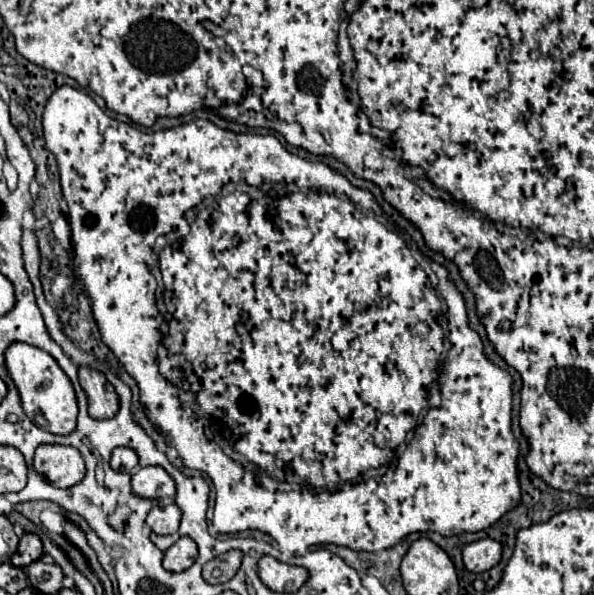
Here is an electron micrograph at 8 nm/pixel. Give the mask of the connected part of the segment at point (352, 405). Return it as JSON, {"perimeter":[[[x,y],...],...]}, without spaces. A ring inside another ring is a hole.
{"perimeter":[[[62,85],[62,87],[58,87],[58,89],[56,89],[56,91],[54,91],[54,93],[52,93],[52,97],[50,97],[50,99],[48,99],[48,103],[46,103],[46,107],[44,107],[44,115],[42,115],[42,125],[44,125],[44,139],[46,139],[46,149],[50,149],[50,153],[54,153],[54,157],[56,157],[56,161],[58,161],[58,171],[60,171],[60,185],[62,185],[62,195],[64,195],[64,199],[66,199],[66,203],[68,203],[68,221],[70,221],[70,231],[72,231],[72,243],[74,243],[74,245],[72,245],[72,263],[74,263],[74,265],[76,265],[76,269],[74,269],[74,275],[76,275],[76,277],[78,277],[78,279],[80,279],[80,281],[82,281],[82,285],[84,285],[84,289],[86,289],[86,291],[88,291],[88,297],[90,297],[90,301],[92,301],[92,315],[94,315],[94,321],[96,321],[96,325],[98,325],[98,331],[100,331],[100,337],[102,337],[102,341],[104,341],[104,343],[106,343],[106,345],[108,345],[108,347],[110,347],[110,351],[112,351],[112,353],[114,353],[114,355],[116,355],[116,357],[118,357],[118,361],[120,361],[120,363],[122,363],[122,365],[124,365],[124,369],[126,369],[126,373],[128,373],[128,375],[130,375],[130,377],[132,377],[132,379],[134,379],[134,381],[136,381],[136,383],[138,383],[138,389],[140,389],[140,405],[142,405],[142,407],[144,407],[144,413],[146,413],[146,417],[148,417],[148,419],[150,419],[150,423],[152,423],[152,425],[154,425],[154,427],[156,427],[156,429],[158,429],[158,431],[160,431],[160,435],[162,435],[162,437],[164,437],[164,441],[166,441],[166,445],[168,445],[168,447],[172,447],[172,449],[176,449],[176,451],[178,451],[178,457],[180,457],[180,461],[182,461],[182,465],[184,465],[184,467],[188,467],[188,469],[196,469],[196,471],[202,471],[202,473],[206,473],[206,475],[208,475],[208,477],[210,477],[210,479],[212,479],[212,483],[214,483],[214,487],[216,487],[216,507],[214,507],[214,517],[212,517],[212,525],[214,525],[214,529],[216,529],[216,531],[218,531],[218,533],[242,533],[242,531],[246,531],[246,529],[252,529],[252,531],[262,531],[262,533],[266,533],[266,535],[270,535],[270,537],[272,537],[272,539],[274,539],[274,541],[276,541],[276,543],[278,543],[278,549],[280,549],[280,551],[282,551],[282,553],[300,553],[300,551],[304,551],[304,549],[310,549],[310,547],[320,547],[320,545],[328,545],[328,543],[330,543],[330,545],[340,545],[340,547],[350,547],[350,549],[352,549],[352,551],[382,551],[382,549],[390,549],[390,547],[394,547],[394,545],[398,545],[398,543],[400,543],[400,541],[402,541],[402,539],[404,539],[404,537],[406,537],[406,535],[410,535],[410,533],[426,533],[426,531],[436,531],[436,533],[440,533],[440,535],[444,535],[444,537],[450,537],[450,535],[458,535],[458,533],[476,533],[476,531],[482,531],[482,529],[488,529],[488,527],[492,527],[492,525],[494,525],[494,523],[496,523],[496,521],[498,521],[498,519],[500,519],[500,517],[502,517],[502,515],[504,515],[504,513],[508,513],[508,511],[512,511],[512,509],[514,509],[514,507],[516,507],[516,505],[518,505],[518,501],[520,501],[520,497],[522,497],[522,493],[520,493],[520,483],[518,483],[518,455],[520,455],[520,445],[518,445],[518,441],[516,441],[516,437],[514,437],[514,433],[512,433],[512,375],[510,375],[510,373],[508,373],[508,371],[506,371],[506,369],[500,369],[500,367],[498,367],[498,365],[494,365],[494,363],[492,363],[492,361],[490,361],[490,359],[488,359],[488,357],[486,357],[486,353],[484,353],[484,345],[482,345],[482,339],[480,339],[480,335],[478,335],[478,333],[476,333],[476,331],[474,331],[474,329],[470,329],[470,325],[468,325],[468,315],[466,315],[466,303],[464,303],[464,297],[462,297],[462,293],[460,293],[460,291],[458,291],[458,287],[456,287],[456,285],[454,285],[454,283],[452,283],[452,281],[450,281],[450,273],[448,273],[448,269],[446,269],[446,267],[444,267],[444,265],[440,265],[440,263],[432,263],[432,269],[434,269],[434,273],[436,273],[436,275],[438,275],[438,279],[440,279],[440,283],[438,283],[438,291],[440,291],[440,293],[442,293],[442,297],[444,297],[444,301],[446,301],[446,305],[448,305],[448,337],[446,337],[446,341],[448,341],[448,343],[450,343],[450,351],[448,351],[448,357],[446,357],[446,359],[444,359],[444,363],[442,363],[442,353],[444,353],[444,329],[442,329],[442,325],[440,325],[440,317],[442,317],[442,313],[444,313],[444,311],[442,311],[442,303],[440,303],[440,299],[438,299],[438,293],[436,293],[436,289],[434,289],[434,287],[432,287],[432,285],[430,285],[430,281],[428,281],[428,275],[426,275],[426,273],[424,273],[424,271],[422,271],[422,267],[420,267],[420,265],[418,265],[418,263],[416,263],[416,259],[414,259],[414,257],[412,257],[412,253],[410,253],[410,249],[408,249],[408,245],[406,245],[406,241],[404,241],[404,239],[402,239],[402,237],[400,237],[400,235],[398,235],[398,233],[394,233],[394,231],[388,231],[388,229],[386,229],[386,227],[384,227],[384,225],[382,225],[382,223],[380,223],[380,221],[378,221],[378,219],[374,219],[374,217],[368,217],[368,215],[364,215],[364,213],[362,213],[362,211],[360,211],[360,209],[358,209],[358,207],[356,207],[356,205],[360,205],[360,207],[361,207],[361,208],[362,208],[362,207],[372,207],[372,209],[378,209],[378,205],[379,205],[379,204],[378,204],[378,203],[377,203],[377,201],[376,201],[376,200],[375,200],[375,198],[374,198],[374,196],[373,196],[373,195],[372,195],[372,194],[371,194],[371,192],[369,192],[369,191],[367,191],[367,190],[363,190],[363,189],[360,189],[360,188],[357,188],[357,187],[355,187],[355,186],[353,186],[353,185],[352,185],[352,184],[351,184],[351,183],[350,183],[350,181],[348,181],[348,179],[346,179],[346,177],[344,177],[344,175],[340,175],[340,173],[338,173],[338,171],[334,171],[334,169],[330,169],[330,167],[328,167],[328,165],[324,165],[324,163],[320,163],[320,161],[306,161],[306,159],[302,159],[302,157],[298,157],[298,155],[294,155],[294,153],[290,153],[290,151],[288,151],[288,149],[286,149],[286,147],[284,147],[284,145],[282,145],[282,143],[280,143],[280,141],[278,141],[278,139],[276,139],[276,137],[274,137],[274,135],[254,135],[254,133],[248,133],[248,135],[246,135],[246,133],[234,133],[234,131],[228,131],[228,129],[222,129],[222,127],[218,127],[218,125],[214,125],[214,123],[212,123],[212,121],[208,121],[208,119],[192,119],[192,121],[190,121],[190,123],[184,123],[184,125],[176,125],[176,127],[170,127],[170,129],[160,129],[160,131],[156,131],[156,133],[144,133],[144,131],[140,131],[140,129],[136,129],[136,127],[132,127],[132,125],[128,125],[128,123],[122,123],[122,121],[116,121],[116,119],[112,119],[112,117],[108,117],[108,115],[106,115],[106,113],[104,113],[104,111],[102,111],[102,109],[100,109],[100,107],[98,107],[98,105],[96,105],[96,101],[94,101],[94,99],[92,99],[92,97],[90,97],[90,95],[88,95],[88,93],[84,93],[84,91],[80,91],[80,89],[74,89],[74,87],[70,87],[70,85]],[[230,181],[232,181],[232,183],[240,183],[240,185],[246,185],[246,187],[248,187],[248,189],[236,189],[236,191],[232,191],[232,193],[230,193],[230,195],[226,195],[226,197],[222,197],[222,199],[220,199],[220,201],[218,201],[218,203],[212,203],[212,205],[208,205],[208,207],[206,207],[206,209],[202,209],[202,211],[200,211],[200,213],[198,213],[198,215],[196,215],[196,219],[194,219],[194,221],[192,221],[192,225],[190,225],[190,233],[188,233],[188,235],[186,235],[186,237],[182,237],[182,239],[181,239],[181,236],[180,236],[180,233],[179,233],[179,230],[175,230],[175,231],[173,231],[173,232],[171,232],[171,233],[170,233],[170,231],[172,231],[172,229],[174,229],[174,225],[178,225],[178,221],[180,221],[180,219],[182,219],[182,217],[184,217],[184,213],[186,213],[186,211],[188,211],[188,209],[192,209],[192,207],[194,207],[194,205],[198,205],[198,203],[202,203],[202,201],[204,201],[204,199],[206,199],[206,197],[212,197],[212,195],[216,195],[216,193],[218,193],[218,191],[220,191],[220,187],[222,187],[222,185],[224,185],[224,183],[230,183]],[[342,194],[344,194],[344,195],[346,195],[346,196],[347,196],[347,197],[348,197],[348,198],[349,198],[349,199],[350,199],[350,200],[351,200],[351,201],[352,201],[352,202],[353,202],[353,203],[354,203],[354,204],[356,204],[356,205],[350,205],[350,201],[342,201],[342,197],[338,197],[338,195],[342,195]],[[156,239],[158,239],[158,243],[157,243],[157,245],[159,245],[159,246],[158,246],[158,247],[160,247],[160,246],[161,246],[161,247],[162,247],[162,246],[165,246],[165,245],[166,245],[166,247],[164,247],[164,249],[162,249],[162,251],[160,251],[160,253],[158,253],[158,265],[160,265],[160,270],[159,270],[159,269],[158,269],[158,267],[156,267],[156,269],[150,269],[150,271],[151,271],[151,273],[152,273],[152,274],[153,274],[153,275],[154,275],[154,277],[155,277],[155,279],[156,279],[156,281],[157,281],[157,284],[158,284],[158,287],[157,287],[157,290],[156,290],[156,281],[154,281],[154,277],[152,277],[152,275],[150,275],[150,271],[148,271],[148,267],[150,267],[150,265],[152,265],[152,263],[156,263],[156,253],[154,253],[154,245],[152,245],[152,243],[156,243]],[[156,305],[157,305],[157,307],[158,307],[158,309],[159,309],[159,311],[160,311],[160,312],[161,312],[161,313],[162,313],[162,314],[166,314],[166,313],[167,313],[167,311],[168,311],[168,313],[170,313],[170,321],[168,321],[168,333],[166,333],[166,337],[164,337],[164,347],[166,347],[166,349],[168,349],[168,357],[170,357],[170,359],[172,359],[172,363],[174,363],[174,367],[176,367],[176,369],[178,369],[178,371],[180,371],[180,373],[182,373],[182,389],[184,389],[184,391],[190,391],[190,393],[194,393],[194,395],[196,395],[196,403],[198,403],[198,405],[200,405],[200,409],[202,409],[202,411],[204,411],[204,413],[206,413],[206,417],[208,417],[208,423],[210,423],[210,431],[216,431],[216,435],[220,435],[220,437],[222,437],[222,439],[226,439],[226,441],[228,441],[228,443],[230,443],[230,447],[232,447],[232,449],[234,449],[234,451],[238,451],[238,453],[240,453],[240,455],[244,455],[244,457],[246,457],[246,459],[248,459],[248,461],[250,461],[250,463],[252,463],[252,465],[254,465],[254,467],[256,467],[256,469],[260,469],[260,471],[266,471],[266,473],[268,473],[268,475],[270,475],[270,477],[272,477],[272,479],[274,479],[274,481],[278,481],[278,483],[280,483],[280,481],[286,481],[286,479],[288,479],[288,481],[294,481],[294,483],[296,483],[296,485],[302,485],[302,487],[304,487],[304,485],[306,485],[306,487],[310,487],[310,489],[336,489],[336,487],[340,487],[340,485],[342,485],[342,483],[346,483],[346,485],[342,485],[342,487],[340,487],[340,491],[338,491],[338,493],[334,493],[334,495],[332,495],[332,493],[324,493],[324,491],[320,491],[320,493],[310,493],[310,491],[288,491],[288,493],[286,493],[286,491],[274,491],[274,493],[270,493],[270,491],[266,491],[266,489],[262,489],[262,487],[256,487],[256,481],[254,481],[254,475],[252,475],[252,473],[248,473],[248,471],[244,471],[244,469],[242,469],[242,467],[240,467],[240,465],[238,465],[238,463],[234,463],[234,461],[232,461],[232,459],[230,459],[230,457],[226,457],[226,455],[224,455],[224,453],[222,453],[222,451],[220,451],[220,449],[218,449],[218,447],[214,447],[214,443],[210,443],[210,441],[206,441],[206,439],[204,439],[204,425],[206,425],[206,419],[196,419],[196,417],[194,417],[194,413],[192,413],[192,411],[182,411],[182,407],[180,407],[180,395],[178,395],[178,393],[180,393],[180,391],[178,391],[178,389],[176,389],[176,387],[174,387],[174,385],[172,385],[172,383],[168,383],[168,381],[164,381],[164,379],[162,379],[162,377],[160,377],[160,373],[158,373],[158,361],[156,361],[156,345],[158,345],[158,343],[160,343],[160,333],[158,333],[158,325],[160,325],[160,315],[158,315],[158,309],[156,309]],[[428,400],[429,400],[429,407],[431,407],[431,408],[433,408],[433,407],[435,407],[435,408],[437,408],[437,407],[440,407],[440,409],[432,409],[432,411],[428,411],[428,415],[426,415],[426,417],[424,417],[424,419],[422,419],[422,423],[420,423],[420,427],[418,427],[418,417],[420,417],[420,413],[422,413],[422,411],[424,411],[424,409],[428,409]],[[394,455],[395,455],[395,457],[397,457],[397,458],[398,458],[398,457],[400,457],[400,456],[401,456],[401,455],[402,455],[402,457],[400,457],[400,459],[398,459],[398,461],[396,461],[396,465],[394,465],[394,467],[390,467],[390,469],[388,469],[388,473],[384,473],[384,475],[382,475],[382,477],[372,477],[372,479],[368,479],[368,481],[366,481],[366,483],[356,483],[356,485],[354,485],[354,483],[350,483],[350,481],[356,481],[356,479],[358,479],[358,477],[362,477],[362,475],[364,475],[364,473],[368,473],[368,471],[370,471],[370,469],[378,469],[378,467],[382,467],[382,465],[386,465],[386,463],[390,463],[390,461],[392,461],[392,457],[394,457]]]}

